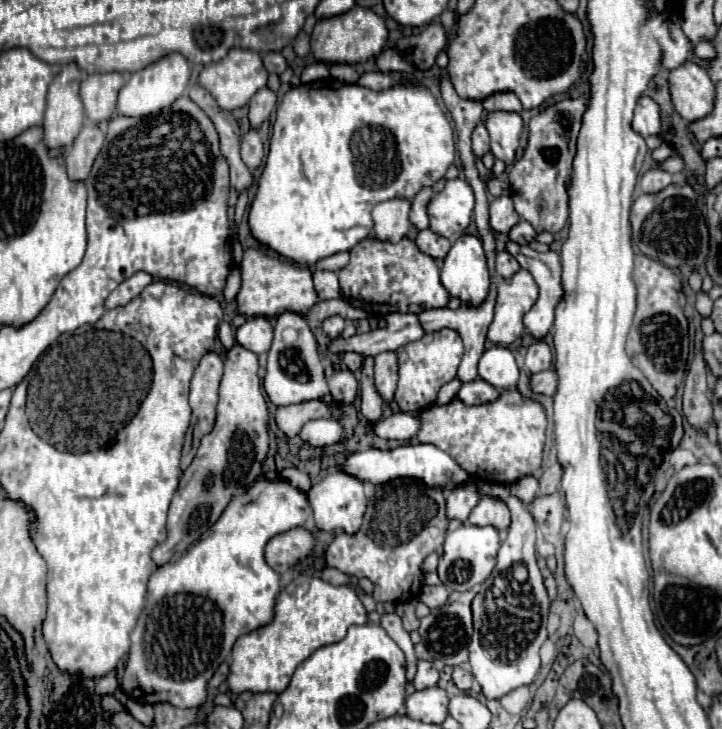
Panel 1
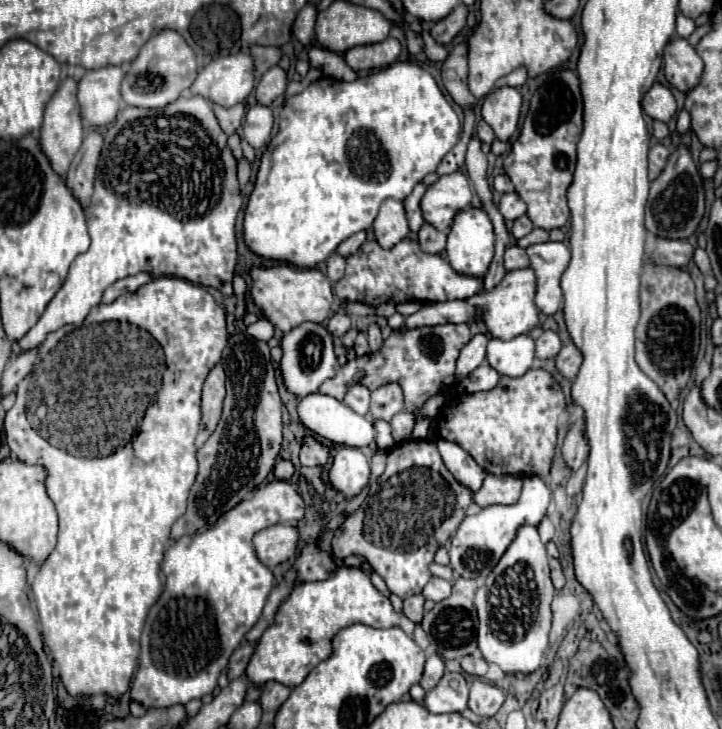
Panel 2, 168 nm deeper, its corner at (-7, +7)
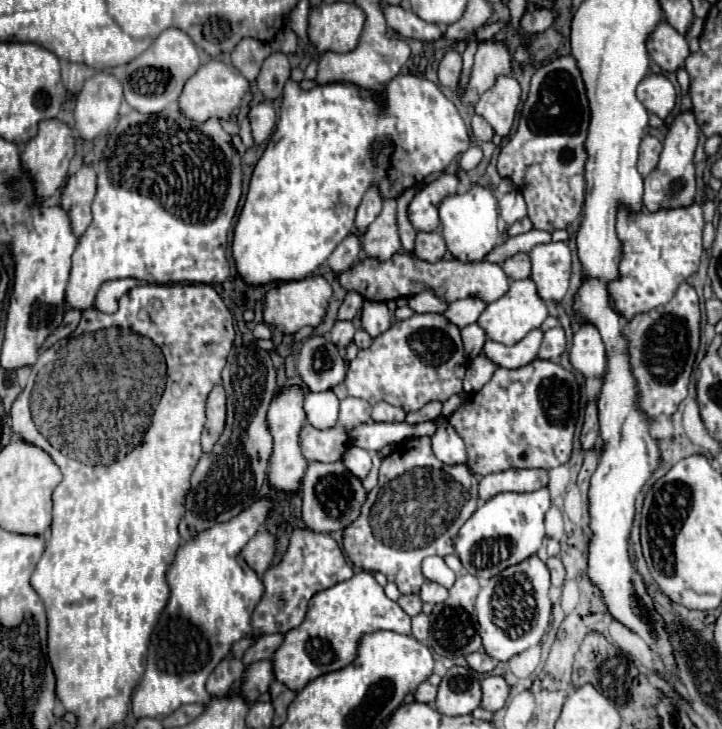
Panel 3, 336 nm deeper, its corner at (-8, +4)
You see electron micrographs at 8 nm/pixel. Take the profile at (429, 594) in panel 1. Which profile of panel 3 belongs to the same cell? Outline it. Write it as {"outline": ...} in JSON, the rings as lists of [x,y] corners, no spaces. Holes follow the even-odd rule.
{"outline":[[[425,580],[425,584],[421,586],[421,600],[423,602],[429,602],[429,604],[439,604],[443,600],[447,600],[447,588],[443,588],[441,584],[437,582],[431,582],[431,580]]]}

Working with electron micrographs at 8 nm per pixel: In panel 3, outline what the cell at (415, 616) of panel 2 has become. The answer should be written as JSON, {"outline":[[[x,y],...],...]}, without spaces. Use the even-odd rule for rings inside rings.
{"outline":[[[401,596],[401,598],[397,600],[397,604],[399,604],[409,616],[419,614],[419,612],[421,612],[421,606],[423,606],[423,602],[421,602],[419,596]]]}

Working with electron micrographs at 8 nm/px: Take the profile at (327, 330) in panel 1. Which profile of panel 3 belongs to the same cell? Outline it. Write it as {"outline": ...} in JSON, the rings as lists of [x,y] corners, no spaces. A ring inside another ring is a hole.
{"outline":[[[335,322],[331,330],[331,340],[339,350],[343,350],[353,340],[353,334],[355,334],[355,326],[351,322]]]}

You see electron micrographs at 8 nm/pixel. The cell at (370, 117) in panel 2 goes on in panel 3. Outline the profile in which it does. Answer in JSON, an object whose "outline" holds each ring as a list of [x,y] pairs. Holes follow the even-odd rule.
{"outline":[[[395,76],[387,84],[383,98],[387,100],[387,108],[381,112],[375,98],[363,98],[359,88],[351,84],[319,84],[311,90],[301,90],[295,80],[285,84],[277,128],[253,170],[247,198],[233,232],[231,252],[235,268],[249,286],[307,278],[351,232],[355,210],[371,184],[379,184],[383,198],[397,198],[403,190],[415,186],[425,176],[443,172],[451,160],[471,146],[465,122],[461,120],[455,104],[449,102],[425,76]],[[375,138],[383,138],[387,142],[377,160],[369,154]]]}

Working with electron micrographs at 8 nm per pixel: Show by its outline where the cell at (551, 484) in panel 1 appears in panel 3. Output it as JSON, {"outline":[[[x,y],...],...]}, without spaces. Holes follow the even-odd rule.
{"outline":[[[593,398],[585,410],[585,424],[581,430],[581,444],[585,450],[591,450],[599,440],[599,410],[597,398]]]}

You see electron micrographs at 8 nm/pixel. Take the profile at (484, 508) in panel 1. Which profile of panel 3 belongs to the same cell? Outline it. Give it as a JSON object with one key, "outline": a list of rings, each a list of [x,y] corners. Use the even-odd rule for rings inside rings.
{"outline":[[[535,468],[535,470],[507,470],[507,472],[495,472],[487,474],[479,482],[479,498],[489,500],[499,492],[533,492],[543,486],[547,486],[547,470]]]}

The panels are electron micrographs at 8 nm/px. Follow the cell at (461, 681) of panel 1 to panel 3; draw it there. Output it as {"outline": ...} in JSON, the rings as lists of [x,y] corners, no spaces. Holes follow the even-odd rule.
{"outline":[[[479,650],[479,652],[473,652],[471,656],[467,656],[467,664],[475,672],[485,672],[485,674],[493,672],[493,668],[495,668],[495,660],[491,660],[491,656],[487,656],[485,650]]]}

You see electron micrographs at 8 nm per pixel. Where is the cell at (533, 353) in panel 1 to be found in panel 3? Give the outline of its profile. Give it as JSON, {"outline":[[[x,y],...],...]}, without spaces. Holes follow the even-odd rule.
{"outline":[[[561,326],[551,328],[545,332],[545,338],[543,338],[543,344],[539,350],[539,358],[557,362],[559,356],[565,352],[565,348],[567,348],[567,338],[565,338],[563,328]]]}

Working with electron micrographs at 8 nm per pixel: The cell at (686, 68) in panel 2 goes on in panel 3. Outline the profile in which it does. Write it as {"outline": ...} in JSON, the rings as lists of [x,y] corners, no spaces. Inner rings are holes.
{"outline":[[[665,20],[659,22],[659,28],[651,32],[651,40],[647,40],[647,52],[653,62],[657,62],[663,70],[675,72],[685,66],[685,58],[689,56],[687,40],[675,32]]]}

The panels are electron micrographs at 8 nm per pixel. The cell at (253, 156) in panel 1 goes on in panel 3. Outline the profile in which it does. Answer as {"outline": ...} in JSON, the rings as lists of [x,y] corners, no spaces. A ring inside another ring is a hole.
{"outline":[[[263,100],[259,104],[253,104],[251,110],[249,110],[249,120],[251,120],[251,128],[253,128],[253,138],[255,138],[255,144],[261,144],[265,142],[273,128],[275,128],[275,110],[273,110],[273,104],[269,100]]]}

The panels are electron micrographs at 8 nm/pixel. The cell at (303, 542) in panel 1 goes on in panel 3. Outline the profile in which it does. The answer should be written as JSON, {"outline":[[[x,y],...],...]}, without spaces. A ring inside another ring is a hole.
{"outline":[[[257,532],[245,546],[241,556],[245,558],[245,562],[249,564],[251,570],[257,572],[257,576],[261,578],[267,570],[267,566],[271,564],[275,554],[275,538],[269,532]]]}

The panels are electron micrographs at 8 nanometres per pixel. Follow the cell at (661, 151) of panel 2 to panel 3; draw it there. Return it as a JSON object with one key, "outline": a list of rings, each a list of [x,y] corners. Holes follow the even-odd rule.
{"outline":[[[651,134],[643,136],[643,144],[639,148],[639,160],[637,160],[637,170],[641,176],[649,176],[649,172],[657,166],[661,150],[663,150],[663,144],[655,136]]]}

